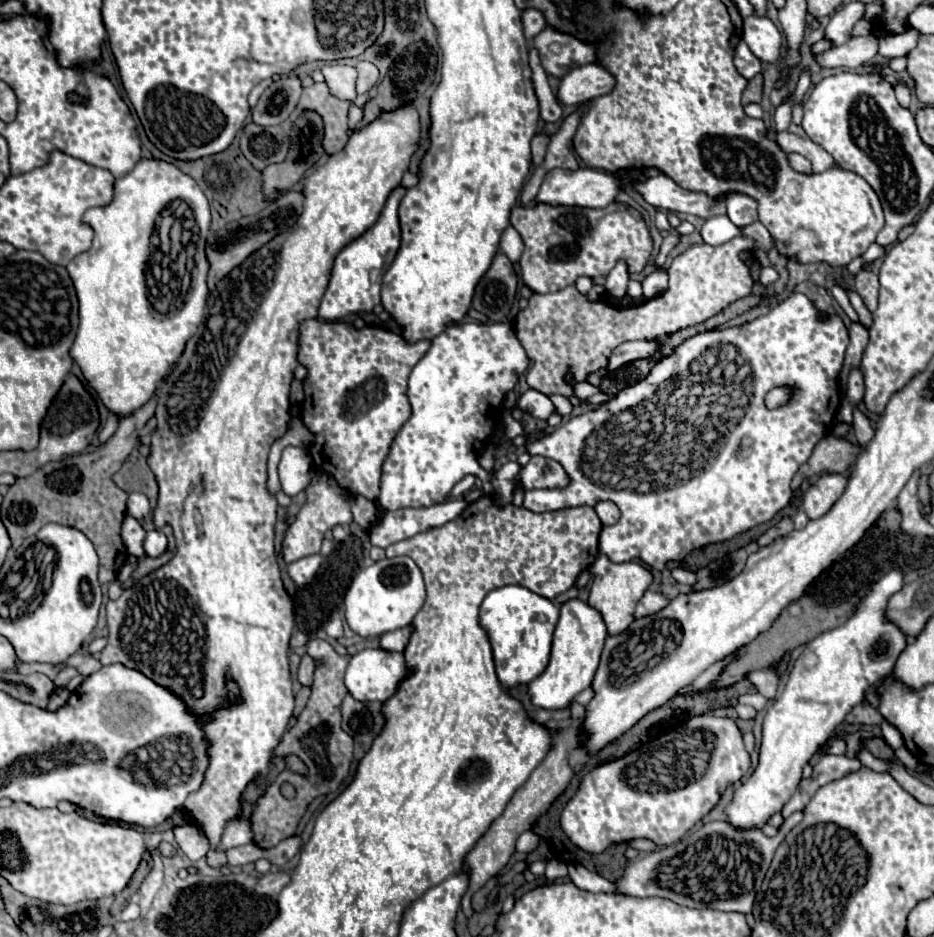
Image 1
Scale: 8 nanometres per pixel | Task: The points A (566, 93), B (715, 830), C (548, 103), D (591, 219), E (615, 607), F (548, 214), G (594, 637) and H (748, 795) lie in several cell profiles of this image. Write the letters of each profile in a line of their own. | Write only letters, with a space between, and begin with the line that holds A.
A
B
C
D F
E
G
H

